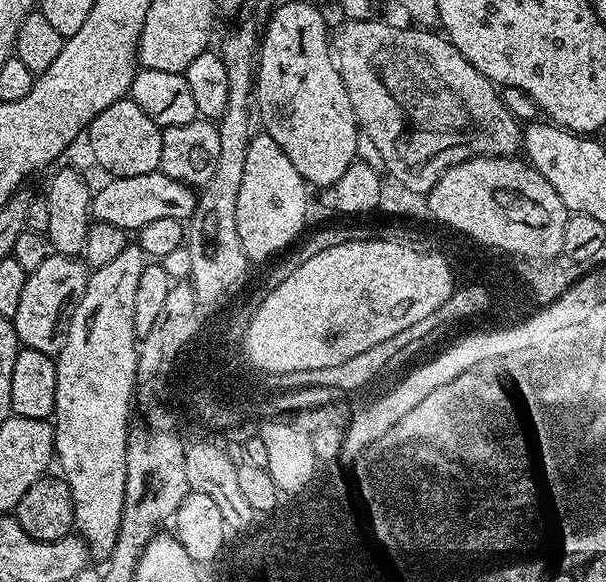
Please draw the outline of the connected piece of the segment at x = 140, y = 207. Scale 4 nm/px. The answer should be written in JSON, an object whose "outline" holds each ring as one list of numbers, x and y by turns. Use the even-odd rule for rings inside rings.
{"outline":[[160,170,141,177,111,177,106,181,108,183,91,196,91,217,94,222,117,225,123,231,135,233,140,227,149,225,149,221,164,217,187,221,195,212,196,192,181,181,173,181,173,177,164,175]]}

